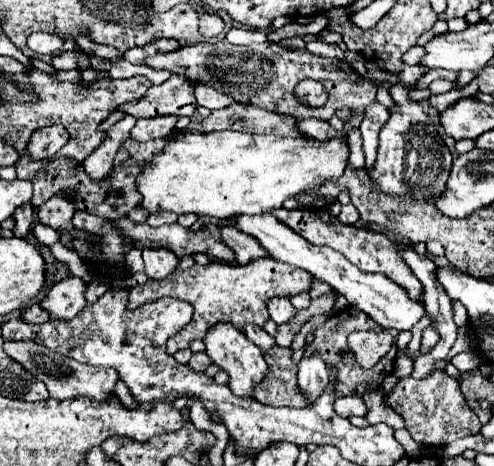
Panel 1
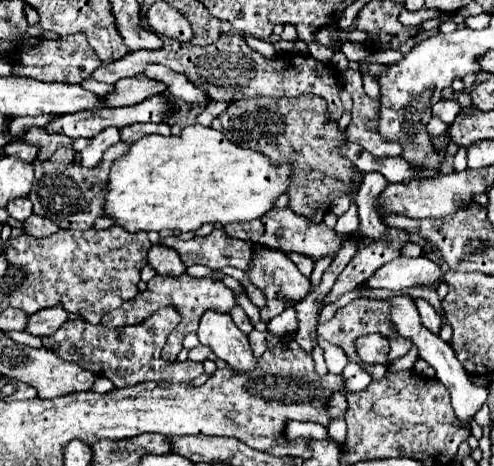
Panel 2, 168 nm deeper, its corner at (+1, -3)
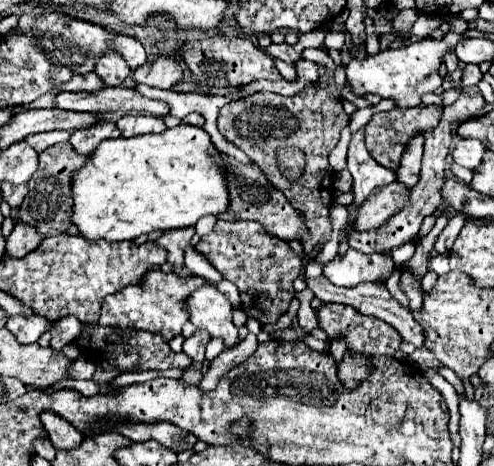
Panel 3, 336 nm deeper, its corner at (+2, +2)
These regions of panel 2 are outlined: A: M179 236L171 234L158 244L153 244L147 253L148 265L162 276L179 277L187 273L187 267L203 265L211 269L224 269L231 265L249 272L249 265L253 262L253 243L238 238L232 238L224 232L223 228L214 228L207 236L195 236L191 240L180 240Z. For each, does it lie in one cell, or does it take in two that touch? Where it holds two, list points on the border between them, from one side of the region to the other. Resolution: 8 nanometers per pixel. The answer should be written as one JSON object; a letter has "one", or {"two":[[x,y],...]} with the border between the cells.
{"A":{"two":[[159,243],[172,247],[187,266]]}}

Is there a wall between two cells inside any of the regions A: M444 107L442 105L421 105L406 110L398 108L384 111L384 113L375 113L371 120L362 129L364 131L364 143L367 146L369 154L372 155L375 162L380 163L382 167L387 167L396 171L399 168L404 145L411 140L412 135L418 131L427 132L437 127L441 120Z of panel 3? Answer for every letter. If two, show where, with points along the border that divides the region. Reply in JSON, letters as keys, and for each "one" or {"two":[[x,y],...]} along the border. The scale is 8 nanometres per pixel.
{"A":"one"}

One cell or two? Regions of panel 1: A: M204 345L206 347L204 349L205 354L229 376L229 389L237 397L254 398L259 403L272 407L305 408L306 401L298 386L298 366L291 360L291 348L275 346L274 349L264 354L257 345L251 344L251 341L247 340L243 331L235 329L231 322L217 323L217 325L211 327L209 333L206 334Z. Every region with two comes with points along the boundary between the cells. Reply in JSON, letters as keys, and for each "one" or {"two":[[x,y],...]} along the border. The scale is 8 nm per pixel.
{"A":{"two":[[264,354],[263,357],[267,364],[268,372],[265,378],[255,387],[253,397]]}}

